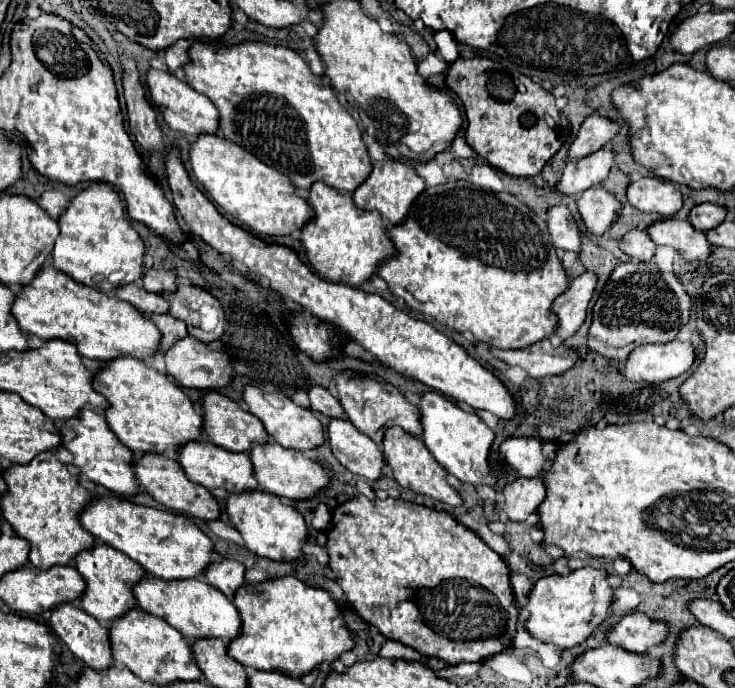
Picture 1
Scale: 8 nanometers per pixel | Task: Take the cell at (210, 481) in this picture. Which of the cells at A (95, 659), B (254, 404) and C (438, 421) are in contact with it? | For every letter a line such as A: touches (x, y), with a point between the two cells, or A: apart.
A: apart
B: apart
C: apart

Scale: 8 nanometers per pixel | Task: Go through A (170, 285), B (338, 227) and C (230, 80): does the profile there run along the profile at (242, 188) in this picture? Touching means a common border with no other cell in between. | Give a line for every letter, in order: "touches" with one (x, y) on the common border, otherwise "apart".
A: apart
B: touches (313, 214)
C: touches (258, 158)

